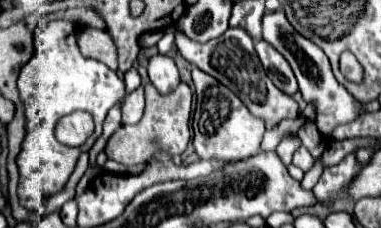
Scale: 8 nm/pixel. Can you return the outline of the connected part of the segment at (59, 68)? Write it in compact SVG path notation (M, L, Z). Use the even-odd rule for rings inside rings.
M67 18L51 20L43 26L37 26L33 32L35 54L21 68L17 78L17 90L23 104L23 116L27 122L25 124L27 134L21 144L21 152L17 154L17 168L19 168L17 196L19 204L25 206L27 210L39 210L49 196L61 192L71 172L75 170L79 154L90 150L102 134L105 116L111 106L115 106L119 100L125 100L123 124L137 124L143 116L143 106L145 106L143 88L125 94L125 84L113 70L109 70L105 64L97 60L85 58L79 52L77 46L79 32L81 28ZM75 110L85 110L93 116L95 131L82 146L69 147L55 138L55 124L59 118Z

